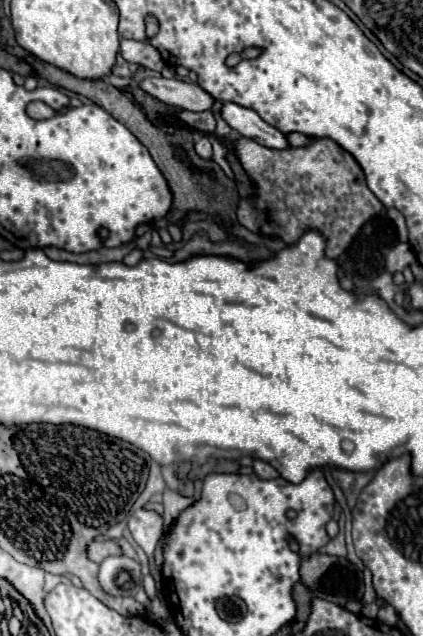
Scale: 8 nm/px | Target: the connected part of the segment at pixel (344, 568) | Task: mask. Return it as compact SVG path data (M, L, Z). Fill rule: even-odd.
M314 553L300 565L302 583L310 587L314 597L346 607L364 595L362 573L344 557Z

